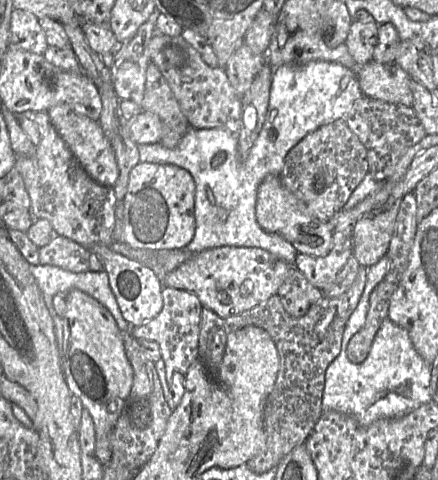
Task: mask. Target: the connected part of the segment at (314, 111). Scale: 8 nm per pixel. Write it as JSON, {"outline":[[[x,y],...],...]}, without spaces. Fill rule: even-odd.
{"outline":[[[310,61],[303,65],[285,64],[273,69],[265,120],[246,160],[239,159],[238,137],[228,129],[189,128],[179,145],[172,149],[159,142],[138,145],[140,162],[176,165],[187,170],[194,179],[196,230],[185,250],[196,254],[223,246],[254,247],[295,265],[298,251],[294,246],[281,235],[264,231],[257,222],[258,187],[268,175],[280,175],[286,155],[306,135],[338,119],[345,120],[353,103],[363,95],[356,73],[342,64],[326,61]]]}

